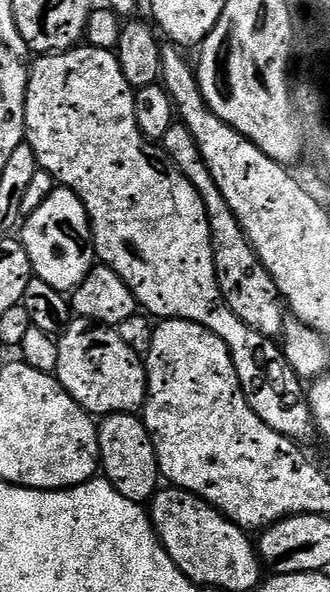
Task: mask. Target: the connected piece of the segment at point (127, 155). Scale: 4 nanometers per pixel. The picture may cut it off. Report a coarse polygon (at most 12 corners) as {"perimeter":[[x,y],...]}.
{"perimeter":[[115,51],[41,55],[26,143],[149,317],[222,338],[250,410],[305,381],[216,277],[204,199],[140,133]]}

